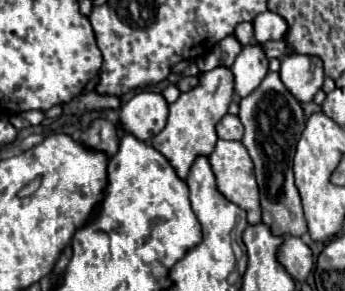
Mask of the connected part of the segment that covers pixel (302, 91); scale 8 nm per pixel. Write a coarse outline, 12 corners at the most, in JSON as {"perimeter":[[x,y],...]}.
{"perimeter":[[287,55],[281,81],[299,103],[323,85],[317,57]]}

